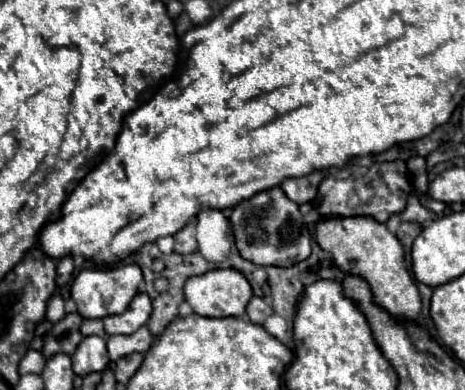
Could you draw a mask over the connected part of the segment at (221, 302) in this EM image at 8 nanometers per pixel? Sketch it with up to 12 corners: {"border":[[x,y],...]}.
{"border":[[234,268],[188,278],[200,316],[246,316],[248,280]]}

